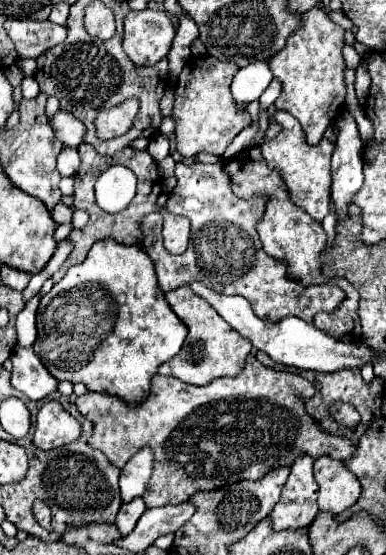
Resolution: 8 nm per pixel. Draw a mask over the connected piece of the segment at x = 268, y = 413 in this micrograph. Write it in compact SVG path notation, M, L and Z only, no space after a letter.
M254 355L248 357L244 371L238 377L218 377L206 387L196 387L182 383L174 377L152 377L152 389L148 397L138 405L138 409L124 403L120 397L106 393L86 393L78 397L78 409L84 417L94 423L94 433L90 445L100 449L116 467L126 465L126 461L142 447L150 445L154 451L154 473L144 495L148 507L160 505L178 505L188 501L196 491L218 489L222 485L242 481L242 479L260 479L274 467L290 467L294 459L302 453L312 455L314 459L330 453L330 457L348 461L356 453L356 445L342 435L332 435L322 429L322 425L312 419L304 407L304 402L316 393L314 385L300 375L274 371L258 363Z

